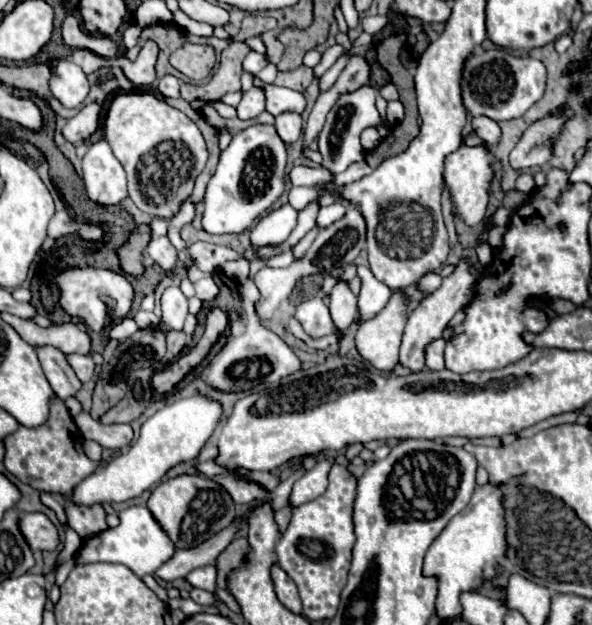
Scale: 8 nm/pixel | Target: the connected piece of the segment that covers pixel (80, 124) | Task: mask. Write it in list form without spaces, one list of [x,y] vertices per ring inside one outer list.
[[[88,103],[80,109],[80,113],[62,127],[62,135],[68,143],[80,143],[88,139],[98,129],[98,117],[100,117],[100,105]]]

